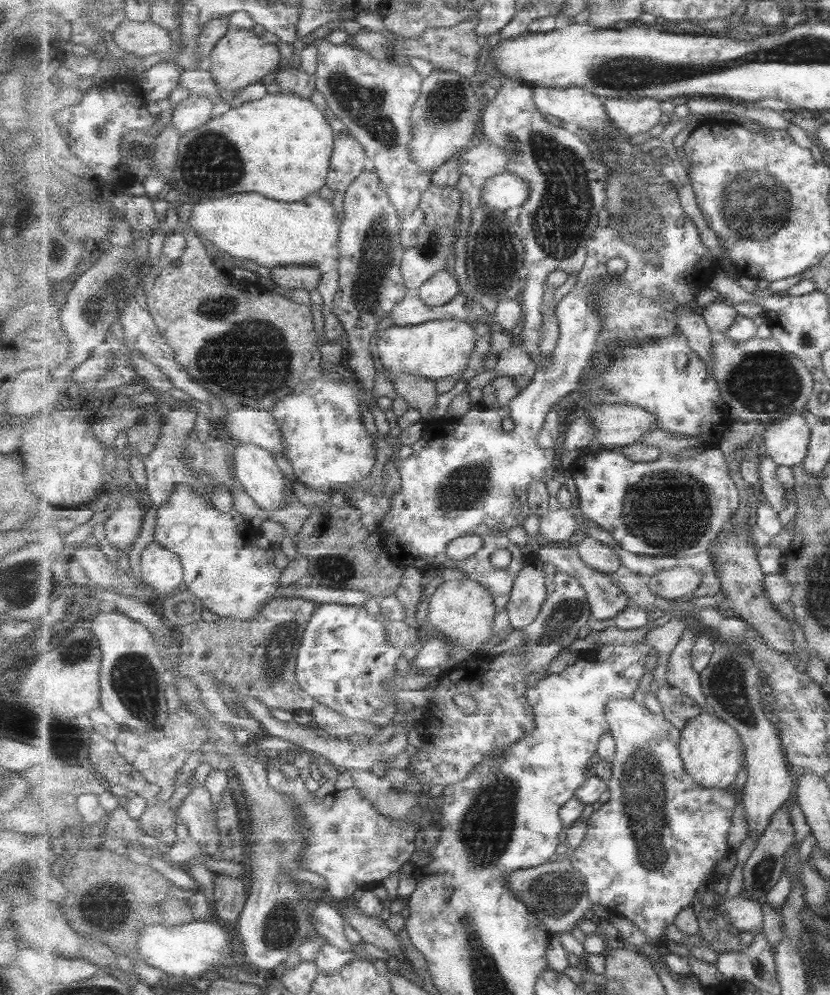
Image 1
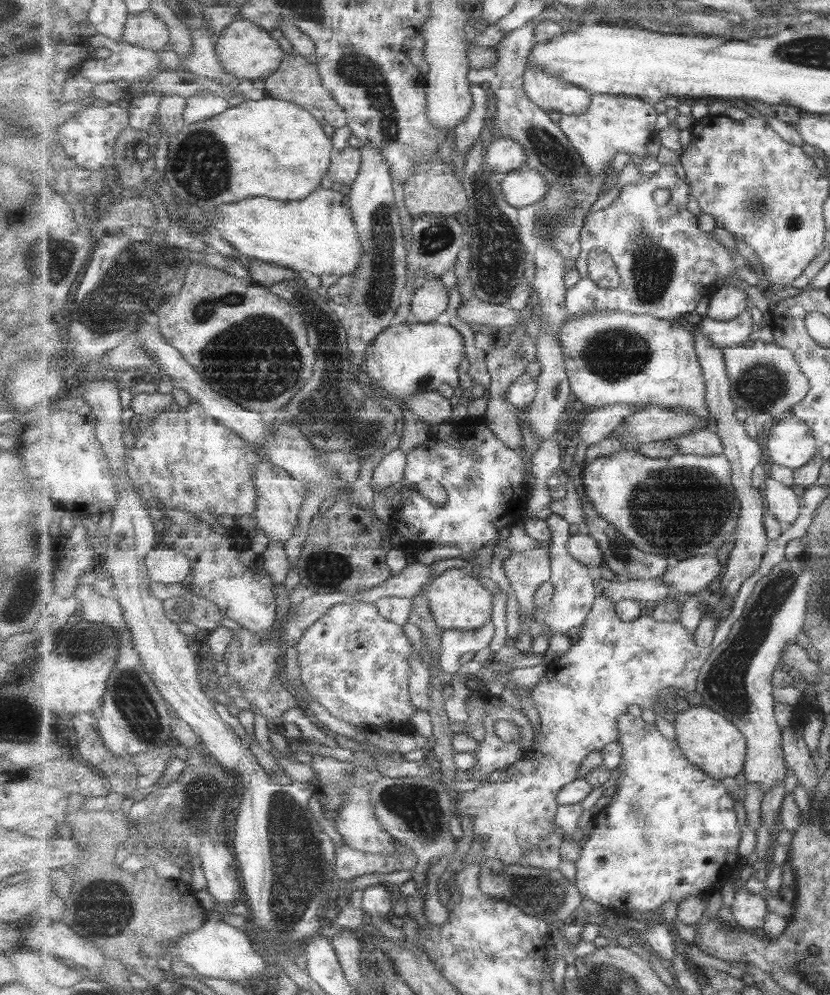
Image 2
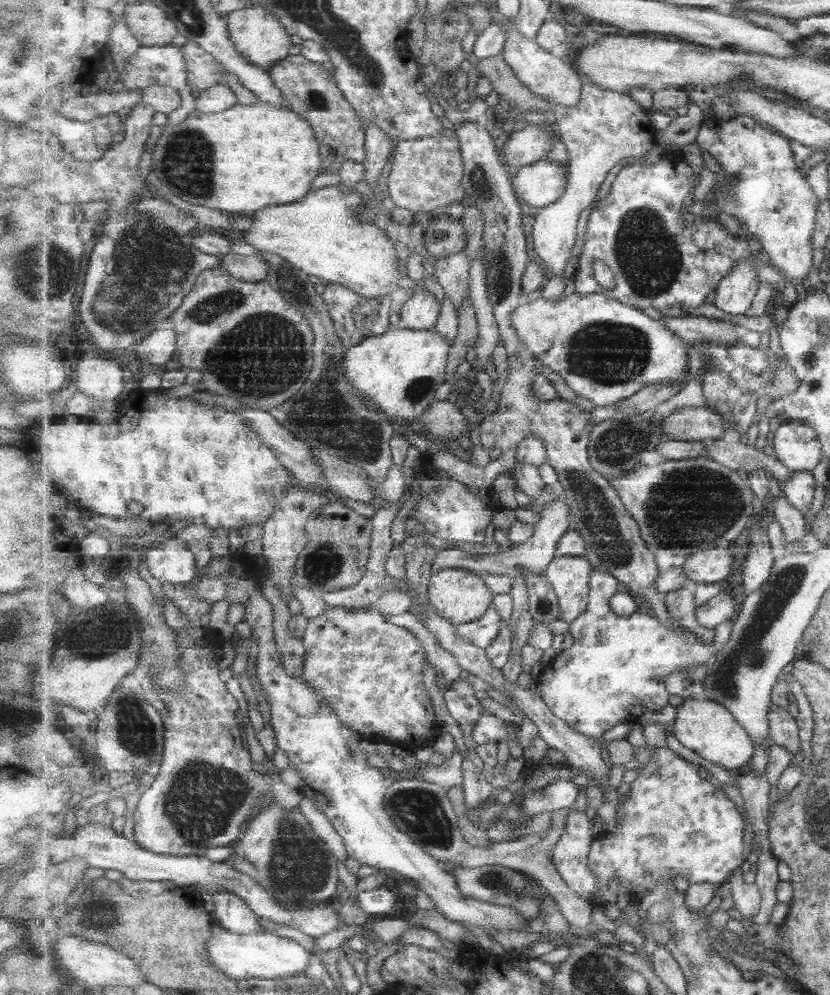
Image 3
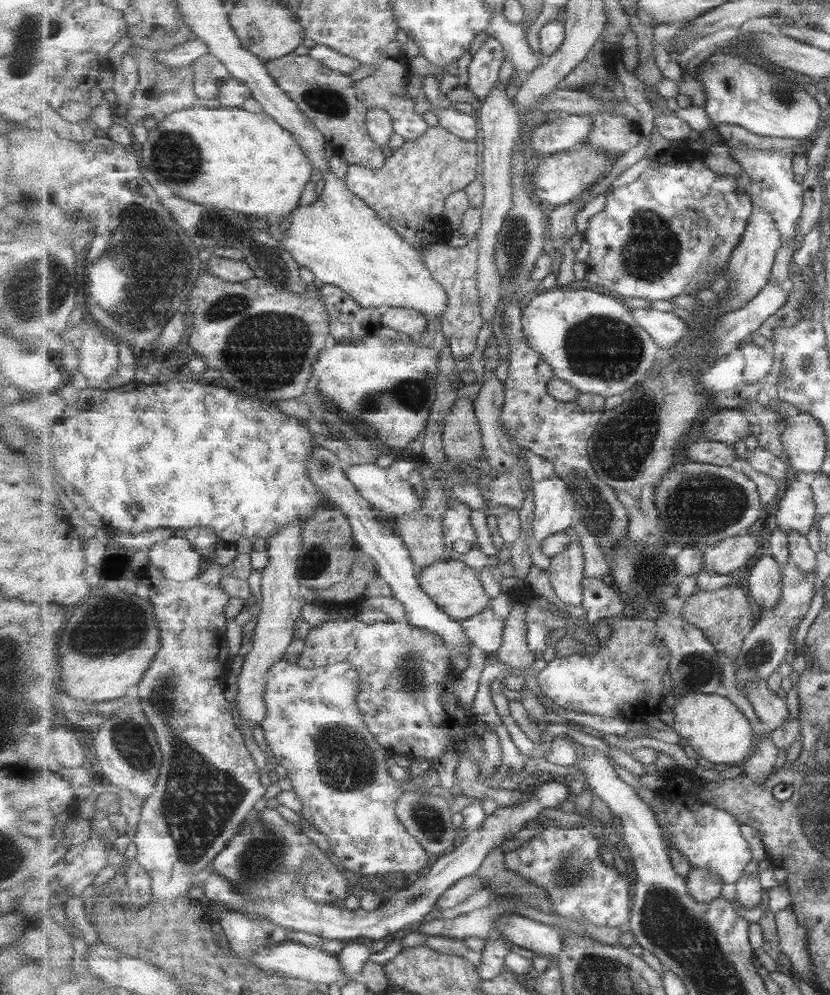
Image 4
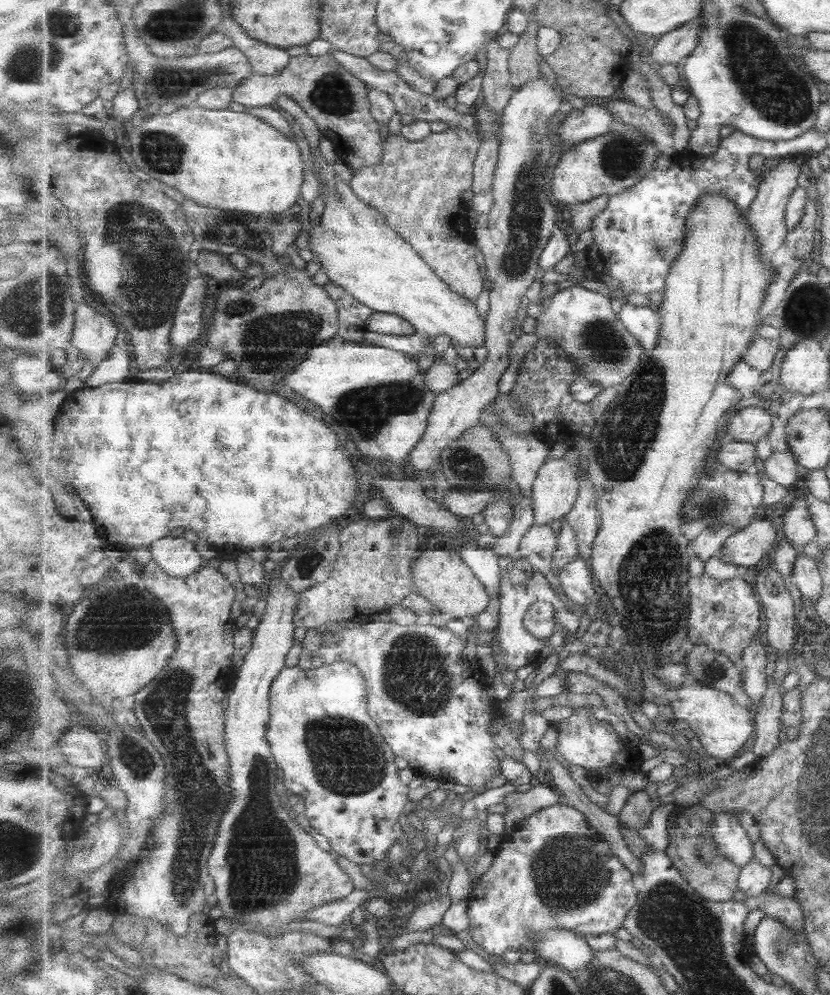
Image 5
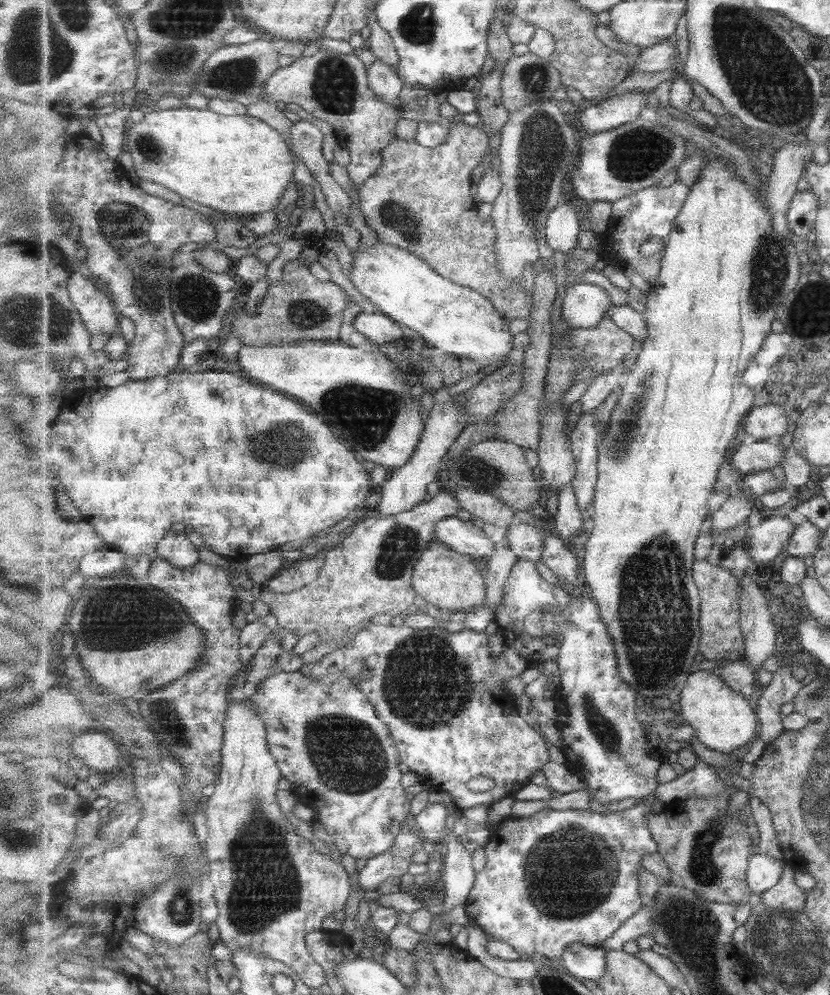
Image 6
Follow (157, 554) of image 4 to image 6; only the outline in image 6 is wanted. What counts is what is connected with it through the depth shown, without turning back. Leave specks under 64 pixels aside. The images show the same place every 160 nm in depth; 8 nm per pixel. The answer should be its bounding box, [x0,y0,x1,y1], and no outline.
[156,530,200,568]

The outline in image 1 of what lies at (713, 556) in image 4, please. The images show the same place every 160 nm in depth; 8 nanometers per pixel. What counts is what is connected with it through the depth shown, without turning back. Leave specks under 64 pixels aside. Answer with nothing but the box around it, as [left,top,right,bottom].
[650,564,701,600]

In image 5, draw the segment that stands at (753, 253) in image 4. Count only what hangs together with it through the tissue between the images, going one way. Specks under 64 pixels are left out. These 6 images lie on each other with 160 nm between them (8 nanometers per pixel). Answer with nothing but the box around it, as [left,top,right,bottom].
[747,156,801,265]

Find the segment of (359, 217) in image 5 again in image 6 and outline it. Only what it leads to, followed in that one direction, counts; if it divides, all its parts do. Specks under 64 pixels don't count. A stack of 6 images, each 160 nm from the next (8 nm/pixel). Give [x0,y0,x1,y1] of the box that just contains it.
[350,241,513,368]

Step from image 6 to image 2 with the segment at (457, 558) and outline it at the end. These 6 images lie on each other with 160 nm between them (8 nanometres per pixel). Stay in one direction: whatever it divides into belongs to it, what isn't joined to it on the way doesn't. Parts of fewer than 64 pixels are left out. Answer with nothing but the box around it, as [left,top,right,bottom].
[426,568,494,630]

